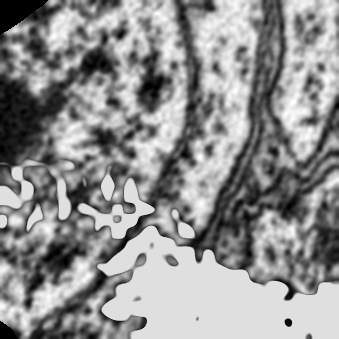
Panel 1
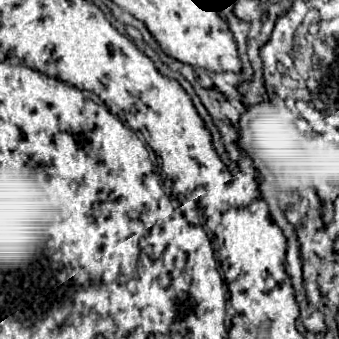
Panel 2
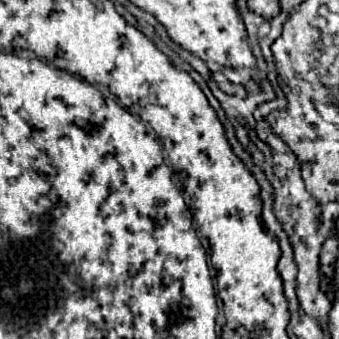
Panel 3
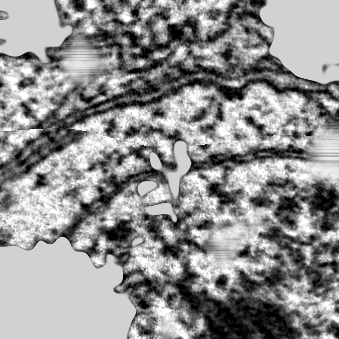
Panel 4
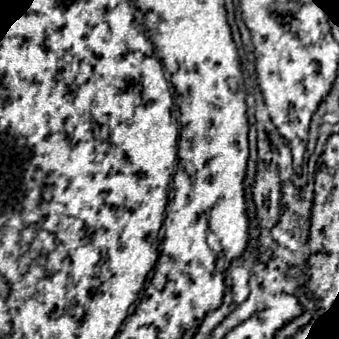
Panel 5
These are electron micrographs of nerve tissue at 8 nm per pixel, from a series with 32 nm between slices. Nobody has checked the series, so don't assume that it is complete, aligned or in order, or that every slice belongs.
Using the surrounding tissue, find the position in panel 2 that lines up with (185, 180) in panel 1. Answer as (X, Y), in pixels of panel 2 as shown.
(178, 170)

